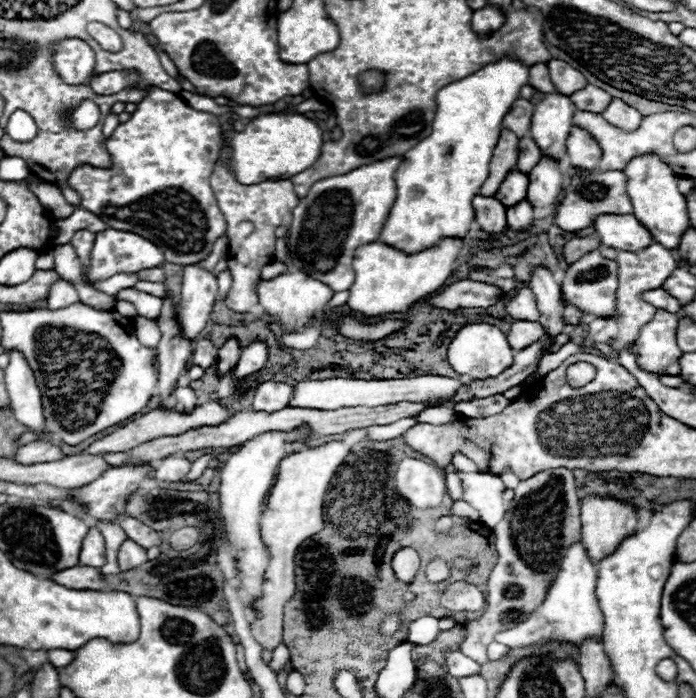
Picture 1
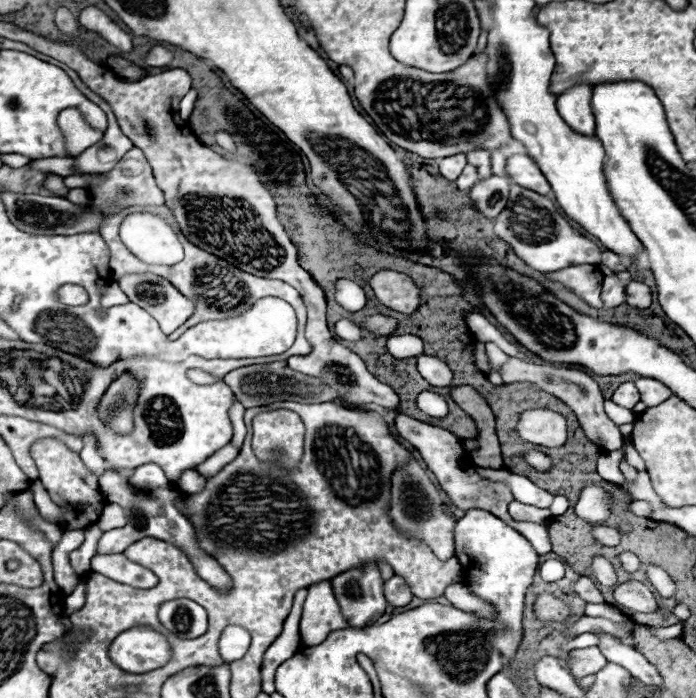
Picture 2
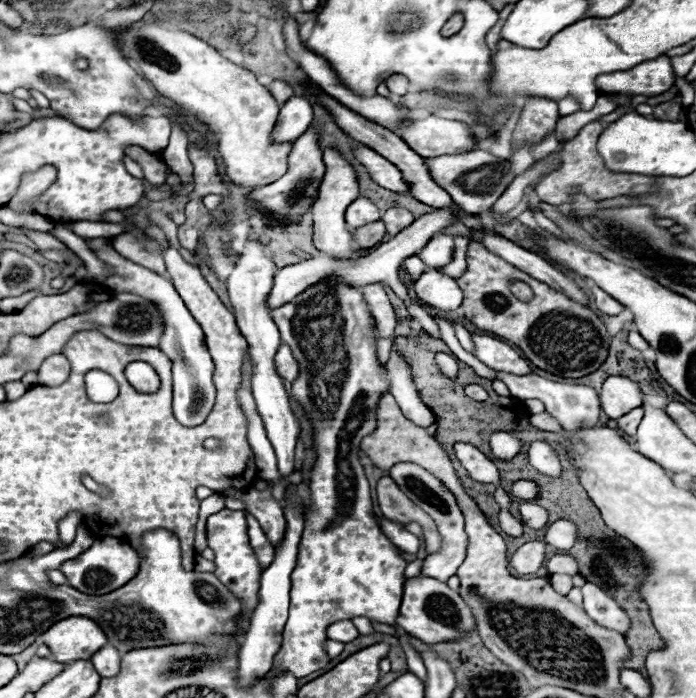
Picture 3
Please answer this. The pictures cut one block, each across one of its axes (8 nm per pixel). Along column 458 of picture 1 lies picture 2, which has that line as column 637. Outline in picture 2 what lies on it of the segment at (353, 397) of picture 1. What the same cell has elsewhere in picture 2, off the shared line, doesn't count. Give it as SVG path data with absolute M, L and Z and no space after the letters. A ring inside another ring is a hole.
M638 378L636 380L636 386L640 390L640 398L642 402L650 408L650 406L658 406L662 404L666 398L672 396L672 392L658 380L654 378Z

